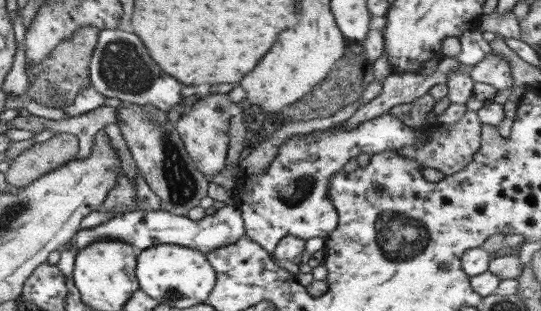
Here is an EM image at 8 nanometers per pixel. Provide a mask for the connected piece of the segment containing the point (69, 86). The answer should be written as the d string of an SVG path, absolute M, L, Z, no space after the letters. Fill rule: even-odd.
M90 25L82 27L76 30L68 40L60 41L58 46L50 52L50 55L40 61L38 65L26 65L25 71L30 81L30 88L25 96L40 104L52 107L51 95L58 93L61 100L65 102L65 109L71 105L78 93L82 91L82 87L90 87L89 64L100 32L100 29Z

